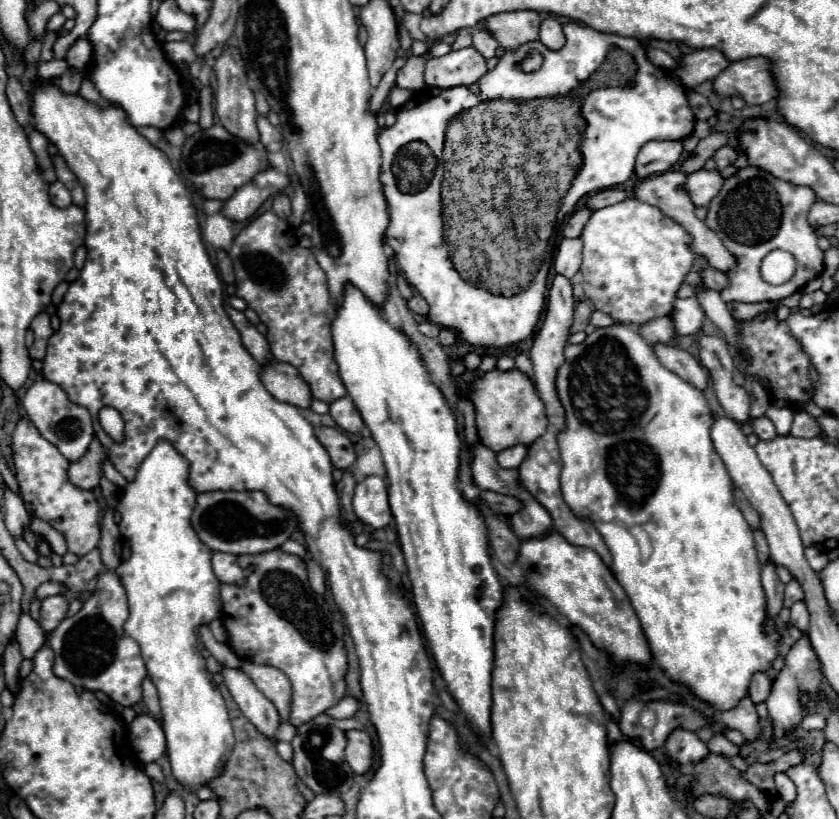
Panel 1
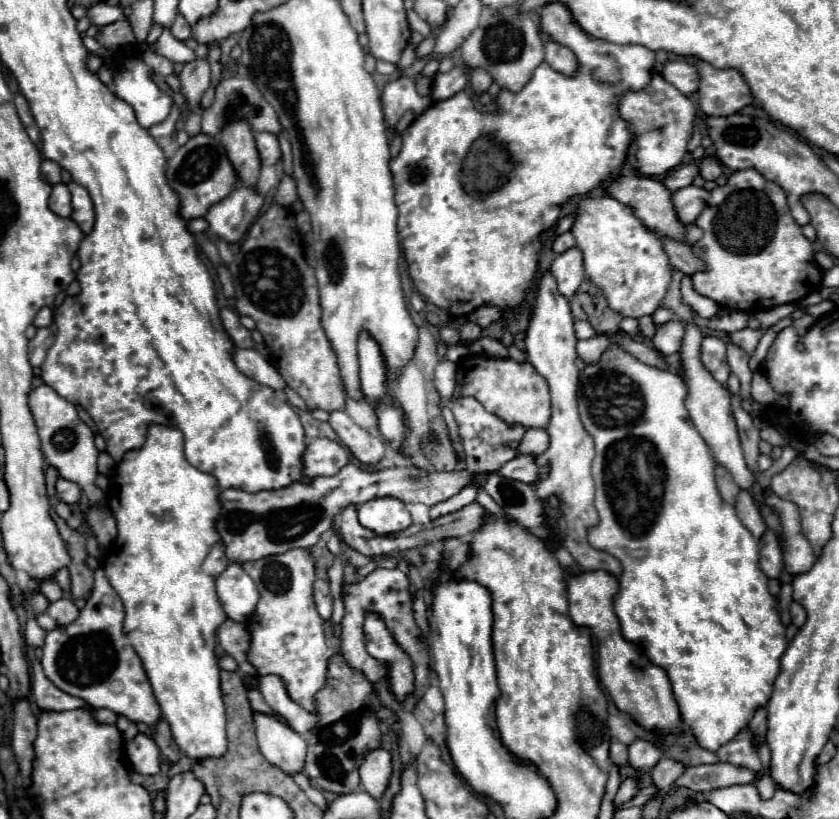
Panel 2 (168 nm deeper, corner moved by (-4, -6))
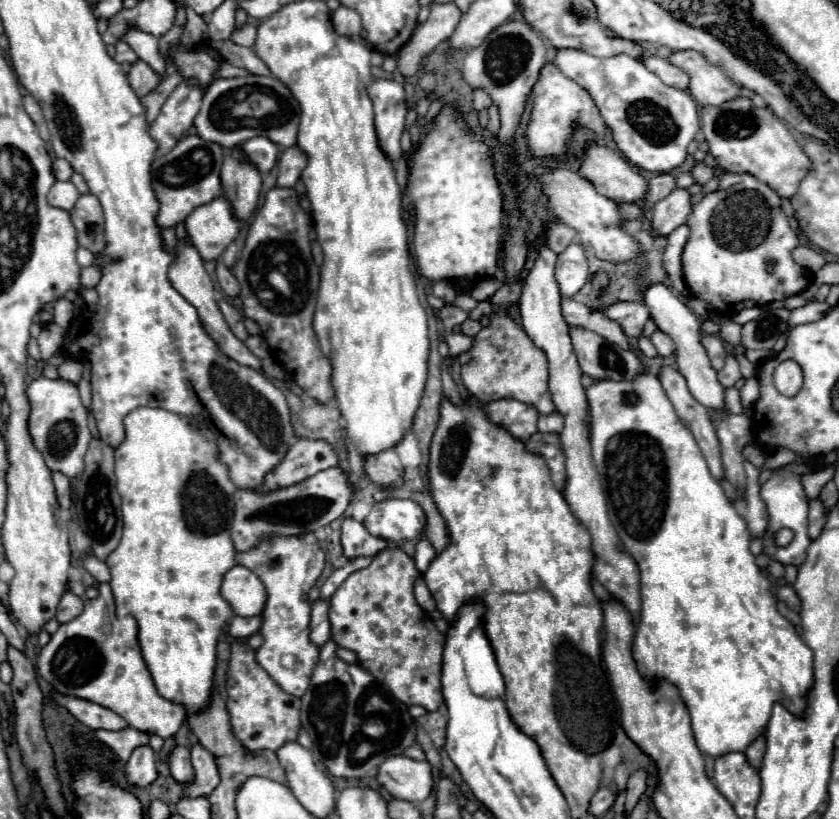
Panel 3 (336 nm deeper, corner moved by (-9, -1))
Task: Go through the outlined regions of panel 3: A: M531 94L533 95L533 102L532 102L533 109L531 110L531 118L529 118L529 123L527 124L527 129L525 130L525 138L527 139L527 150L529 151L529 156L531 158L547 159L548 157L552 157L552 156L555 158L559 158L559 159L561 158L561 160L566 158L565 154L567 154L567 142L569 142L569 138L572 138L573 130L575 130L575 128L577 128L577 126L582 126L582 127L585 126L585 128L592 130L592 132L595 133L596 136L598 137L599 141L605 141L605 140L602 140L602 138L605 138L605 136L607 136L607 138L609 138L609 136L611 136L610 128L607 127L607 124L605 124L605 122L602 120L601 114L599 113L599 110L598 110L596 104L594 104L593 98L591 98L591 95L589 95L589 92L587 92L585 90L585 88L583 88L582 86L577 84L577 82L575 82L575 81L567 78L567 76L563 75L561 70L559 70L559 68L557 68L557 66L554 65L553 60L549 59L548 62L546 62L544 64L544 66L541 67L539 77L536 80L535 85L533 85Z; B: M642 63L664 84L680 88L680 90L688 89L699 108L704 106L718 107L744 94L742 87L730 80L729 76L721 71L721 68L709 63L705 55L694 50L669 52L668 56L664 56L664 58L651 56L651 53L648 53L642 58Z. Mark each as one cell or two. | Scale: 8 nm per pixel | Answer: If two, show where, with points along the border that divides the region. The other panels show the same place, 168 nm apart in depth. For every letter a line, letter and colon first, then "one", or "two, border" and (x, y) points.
A: one
B: two, border (667, 57), (689, 77), (688, 88)

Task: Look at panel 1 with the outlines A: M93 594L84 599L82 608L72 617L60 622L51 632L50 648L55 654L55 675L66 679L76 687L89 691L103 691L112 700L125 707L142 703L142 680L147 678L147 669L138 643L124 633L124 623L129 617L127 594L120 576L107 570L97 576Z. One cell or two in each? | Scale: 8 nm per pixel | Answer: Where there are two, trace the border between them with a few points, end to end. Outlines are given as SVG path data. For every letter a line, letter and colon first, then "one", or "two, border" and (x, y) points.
A: one

